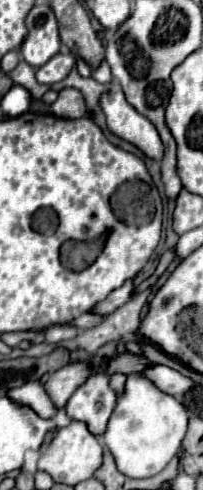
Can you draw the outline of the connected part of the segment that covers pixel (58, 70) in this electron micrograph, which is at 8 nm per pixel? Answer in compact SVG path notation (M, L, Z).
M59 52L47 64L37 68L37 82L47 84L47 86L51 86L55 82L61 82L63 78L69 76L73 66L75 66L75 56Z

